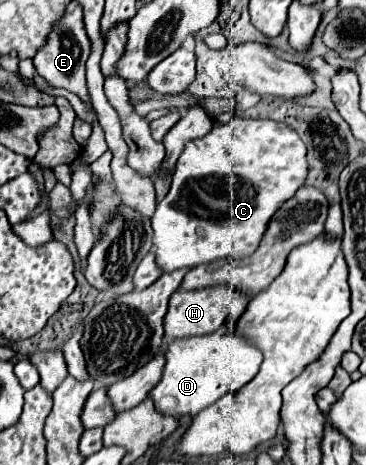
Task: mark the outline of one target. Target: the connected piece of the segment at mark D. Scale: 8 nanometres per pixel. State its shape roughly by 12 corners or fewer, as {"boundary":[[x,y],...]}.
{"boundary":[[227,324],[169,342],[149,390],[197,416],[253,380],[261,352]]}

